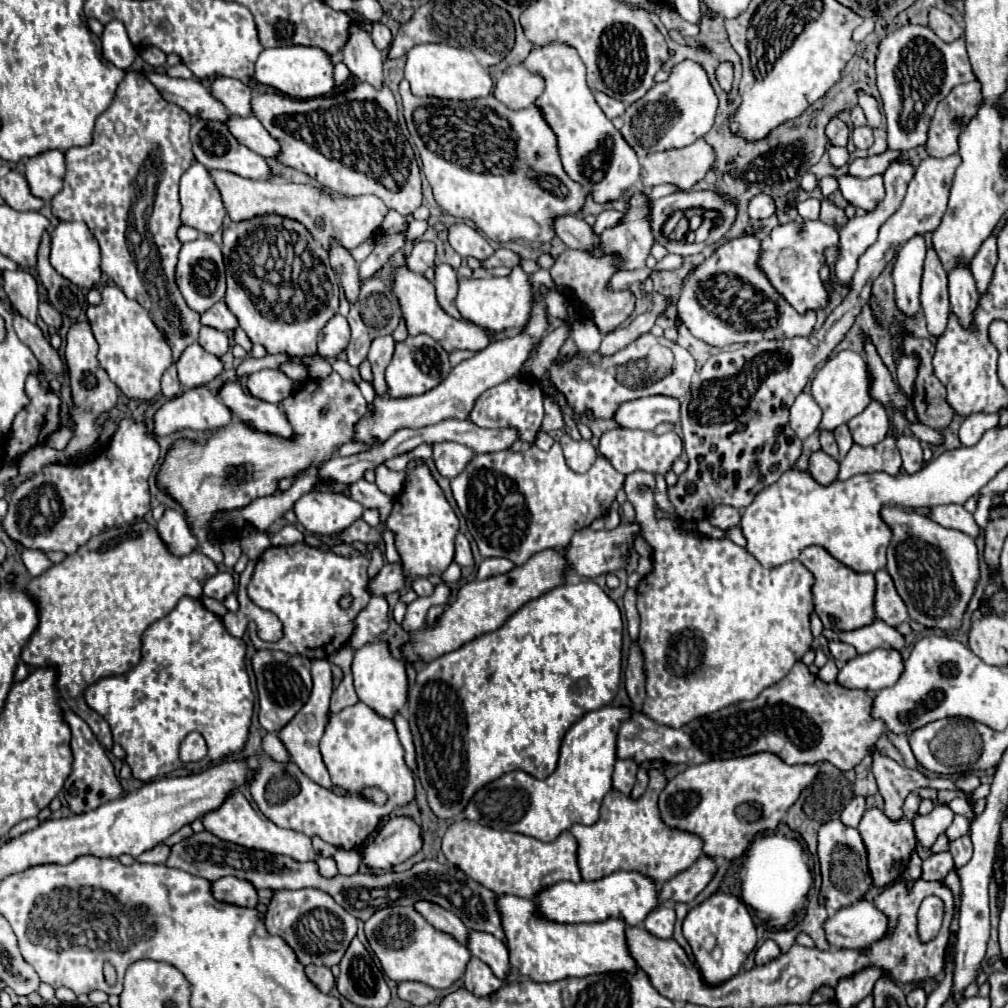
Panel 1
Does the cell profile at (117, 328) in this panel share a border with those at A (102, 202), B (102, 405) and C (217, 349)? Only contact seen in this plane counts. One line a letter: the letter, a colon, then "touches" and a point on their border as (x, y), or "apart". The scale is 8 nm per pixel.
A: touches (148, 314)
B: touches (98, 359)
C: apart

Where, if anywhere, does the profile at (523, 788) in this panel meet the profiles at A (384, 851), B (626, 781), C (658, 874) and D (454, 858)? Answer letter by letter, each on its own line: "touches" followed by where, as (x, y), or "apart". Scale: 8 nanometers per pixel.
A: apart
B: touches (612, 774)
C: touches (598, 817)
D: touches (514, 831)

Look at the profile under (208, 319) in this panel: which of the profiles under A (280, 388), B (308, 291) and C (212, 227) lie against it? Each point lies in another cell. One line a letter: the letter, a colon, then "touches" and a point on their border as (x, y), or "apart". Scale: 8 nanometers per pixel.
A: apart
B: touches (231, 312)
C: apart

